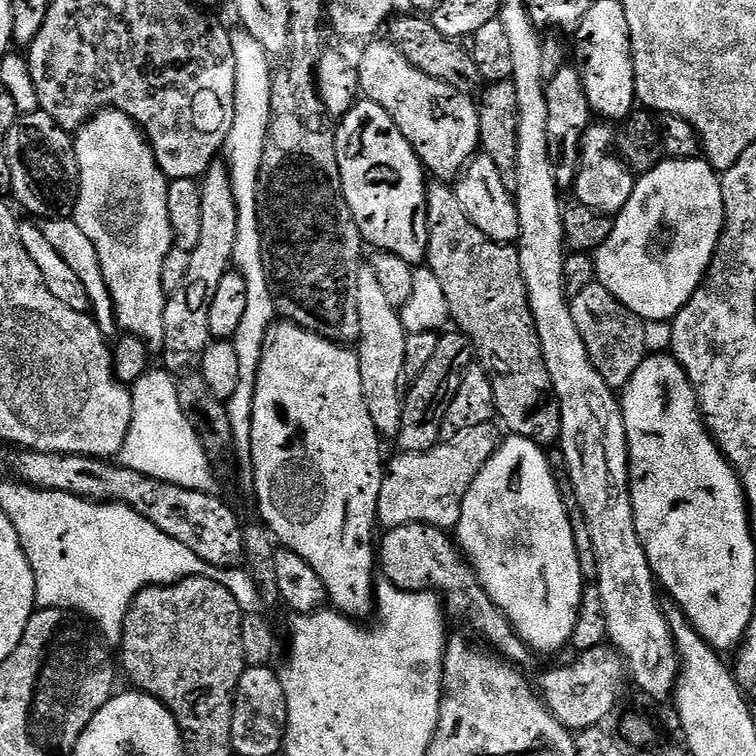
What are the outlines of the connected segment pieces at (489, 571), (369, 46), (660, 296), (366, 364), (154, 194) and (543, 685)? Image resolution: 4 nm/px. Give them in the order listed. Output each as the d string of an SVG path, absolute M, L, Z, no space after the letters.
M509 435L501 443L474 478L470 490L466 490L454 536L494 606L498 606L501 614L512 624L517 637L533 653L560 652L571 645L586 581L578 562L578 550L574 546L574 530L556 485L556 473L549 466L541 445L514 435Z
M373 39L371 42L363 45L364 53L360 56L360 64L358 60L358 71L360 74L359 91L362 93L363 99L378 102L378 106L382 106L382 110L386 110L386 114L390 114L390 118L394 118L394 126L398 126L398 130L402 130L402 138L406 138L406 142L410 142L412 149L418 154L421 164L429 173L432 172L437 181L452 182L457 179L467 168L469 160L477 155L480 148L479 136L479 118L480 109L477 101L467 92L459 92L454 86L446 86L446 82L438 82L438 78L430 78L430 74L422 74L422 70L418 70L414 66L410 66L410 62L406 62L406 58L400 51L396 49L396 45L387 39Z
M703 158L661 161L654 170L637 179L634 193L613 221L610 236L594 256L597 283L604 285L610 294L642 320L671 321L703 285L712 264L725 222L721 179Z
M370 266L361 267L356 276L356 297L358 298L358 323L361 327L358 341L358 355L362 370L362 394L366 398L366 410L374 420L376 431L384 438L395 438L400 432L404 396L400 383L405 383L404 363L406 362L406 342L409 333L405 332L400 313L390 302L386 302L386 293L374 278Z
M116 108L97 112L95 116L74 133L78 170L80 171L80 193L76 199L74 219L97 250L102 275L113 299L116 327L121 333L136 336L149 349L164 347L164 301L163 262L174 247L170 210L166 210L166 194L170 183L158 166L148 137L132 117Z
M601 646L579 653L575 658L577 660L565 668L550 669L538 683L538 695L544 705L560 725L573 734L603 725L624 692L624 680L626 684L626 665L615 648Z

